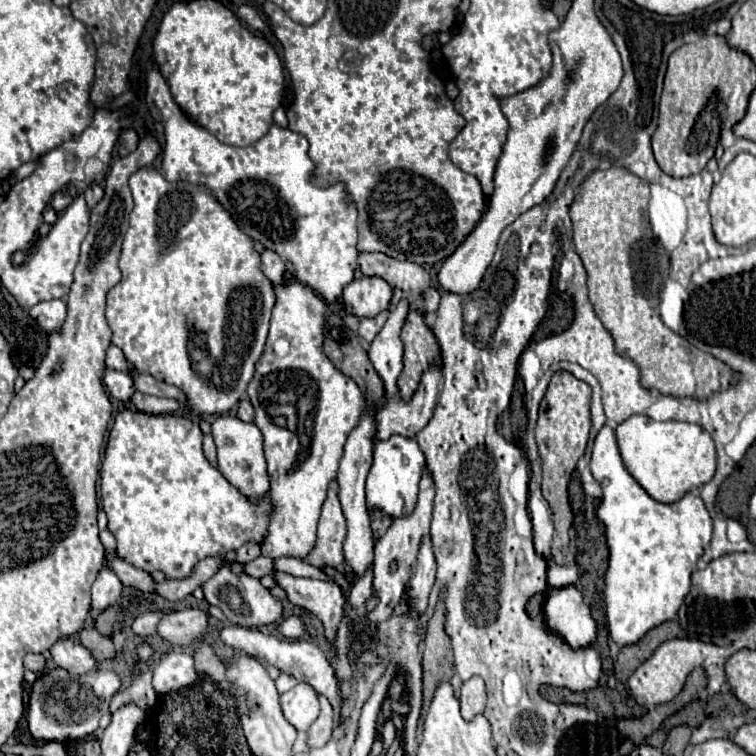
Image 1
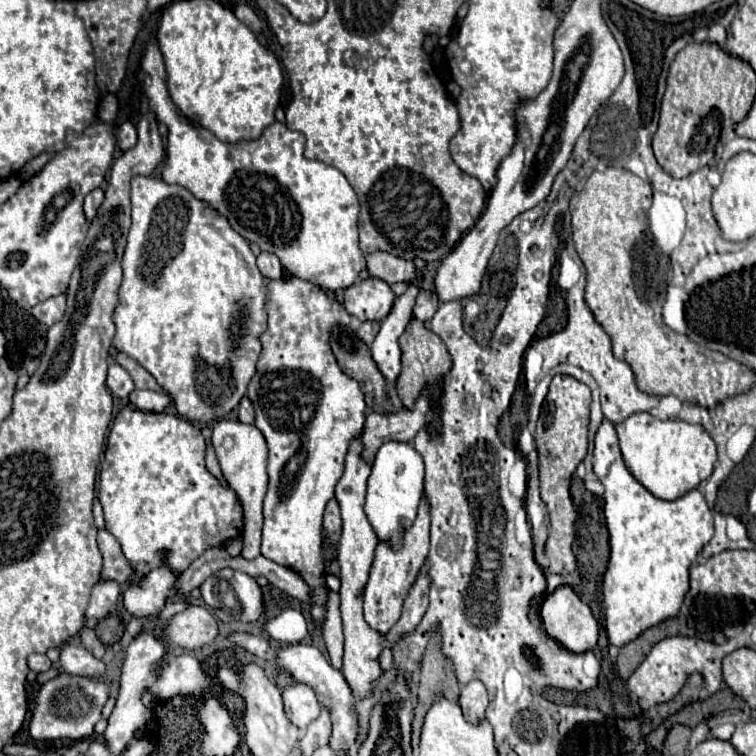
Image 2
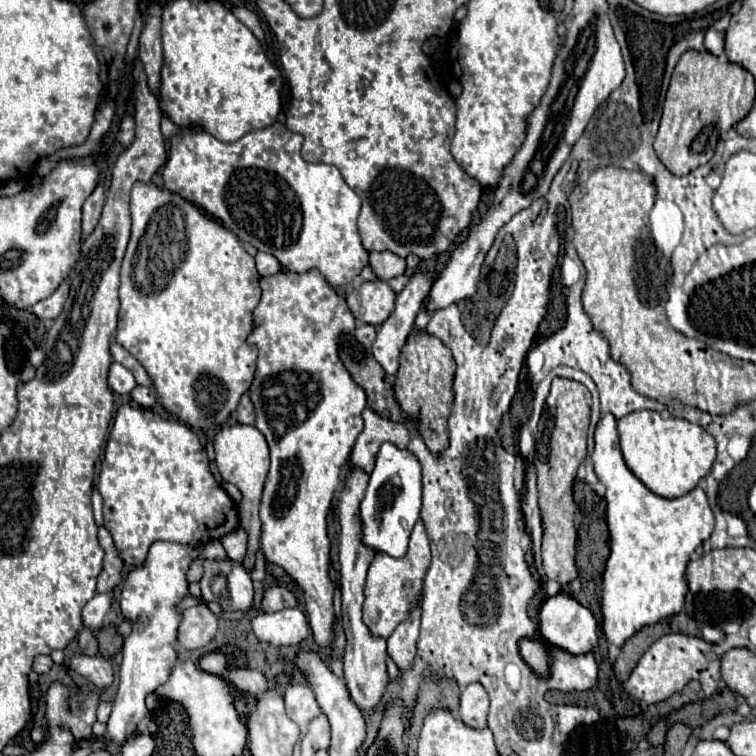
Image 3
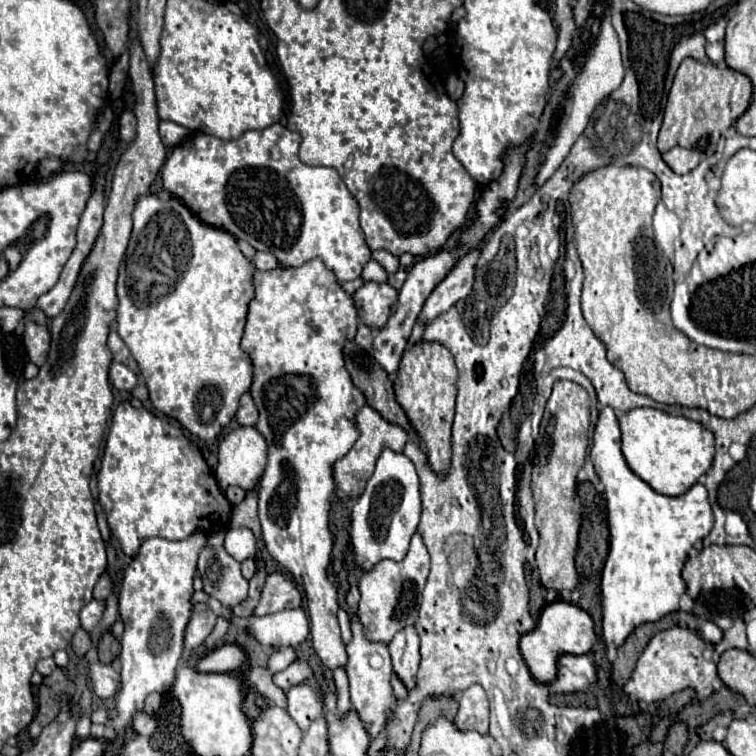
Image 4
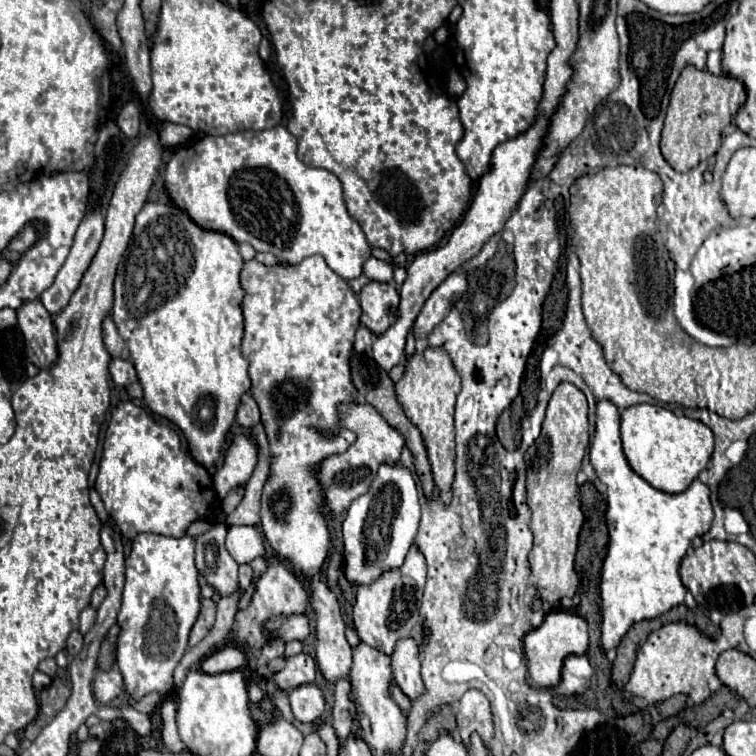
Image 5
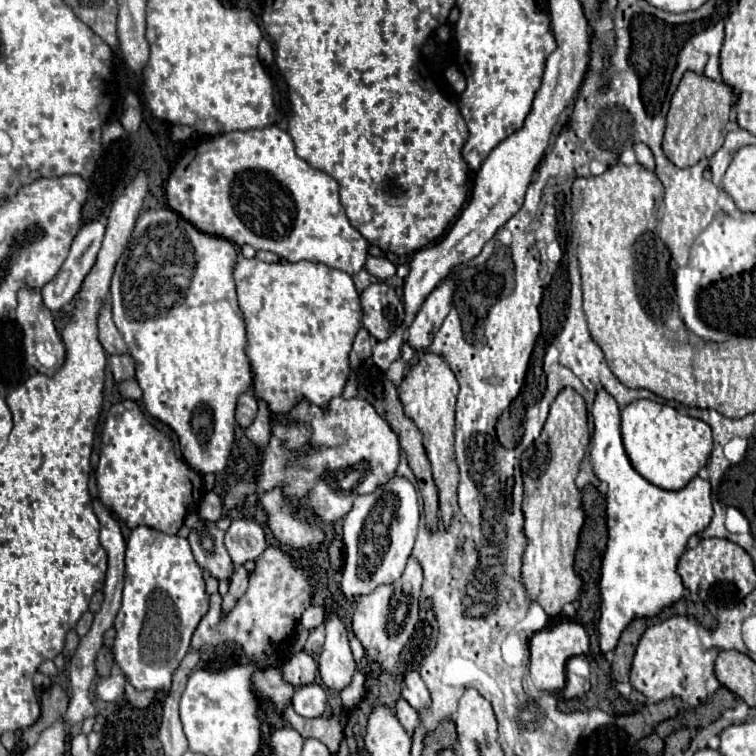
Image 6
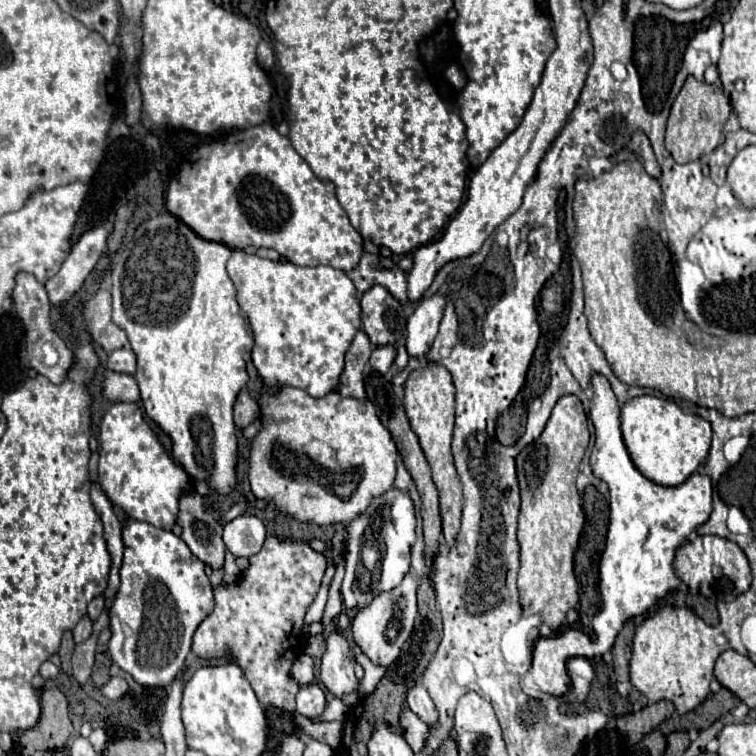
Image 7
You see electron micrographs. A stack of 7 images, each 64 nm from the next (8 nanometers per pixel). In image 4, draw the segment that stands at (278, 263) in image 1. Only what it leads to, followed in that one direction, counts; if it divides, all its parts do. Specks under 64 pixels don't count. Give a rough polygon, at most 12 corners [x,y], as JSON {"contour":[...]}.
{"contour":[[256,252],[252,262],[256,270],[278,268],[276,256]]}

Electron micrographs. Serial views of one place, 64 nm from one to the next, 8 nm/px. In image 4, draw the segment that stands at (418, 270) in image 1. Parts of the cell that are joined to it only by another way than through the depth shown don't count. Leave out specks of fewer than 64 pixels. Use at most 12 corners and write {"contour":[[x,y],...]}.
{"contour":[[374,250],[372,258],[388,274],[398,272],[398,256],[386,250]]}

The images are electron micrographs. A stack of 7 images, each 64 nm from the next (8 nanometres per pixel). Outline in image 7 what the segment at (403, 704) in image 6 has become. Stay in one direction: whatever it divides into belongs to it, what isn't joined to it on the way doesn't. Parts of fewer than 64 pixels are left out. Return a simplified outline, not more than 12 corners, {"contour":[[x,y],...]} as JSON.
{"contour":[[406,704],[400,730],[414,752],[424,748],[428,726]]}

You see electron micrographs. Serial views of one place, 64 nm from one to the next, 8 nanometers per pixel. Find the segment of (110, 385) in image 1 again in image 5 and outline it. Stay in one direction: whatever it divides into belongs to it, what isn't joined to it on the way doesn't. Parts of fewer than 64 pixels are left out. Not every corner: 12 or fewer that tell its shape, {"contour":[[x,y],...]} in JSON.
{"contour":[[114,358],[110,376],[118,386],[138,380],[134,364]]}

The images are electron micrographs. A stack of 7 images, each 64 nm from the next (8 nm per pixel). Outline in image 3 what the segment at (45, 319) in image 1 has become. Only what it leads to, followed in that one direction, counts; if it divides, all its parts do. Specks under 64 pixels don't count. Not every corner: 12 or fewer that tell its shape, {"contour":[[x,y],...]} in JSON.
{"contour":[[70,280],[34,304],[34,314],[52,322],[68,298]]}

